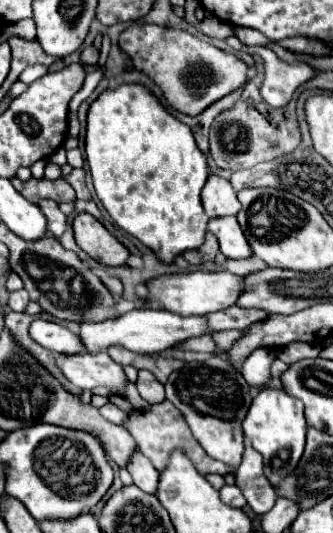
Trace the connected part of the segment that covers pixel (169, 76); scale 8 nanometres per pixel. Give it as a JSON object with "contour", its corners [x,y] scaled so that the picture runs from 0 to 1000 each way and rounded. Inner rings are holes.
{"contour":[[[396,47],[360,66],[360,88],[390,103],[402,126],[432,133],[486,167],[511,201],[559,216],[607,212],[613,201],[745,152],[745,126],[733,114],[541,54]]]}

